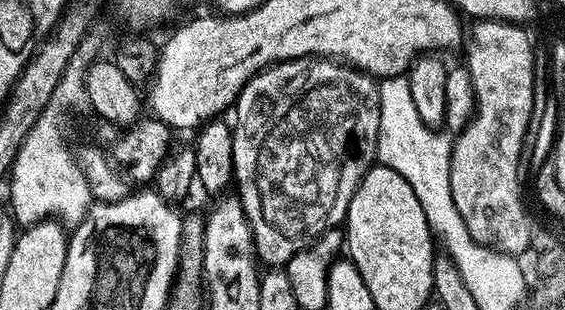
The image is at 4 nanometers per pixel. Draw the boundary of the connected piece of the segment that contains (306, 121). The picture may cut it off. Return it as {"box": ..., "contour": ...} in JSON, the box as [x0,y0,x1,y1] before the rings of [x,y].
{"box":[232,57,380,268],"contour":[[[307,57],[304,59],[291,59],[285,63],[273,64],[253,75],[244,85],[236,100],[238,116],[232,119],[232,161],[234,162],[234,180],[238,185],[236,194],[242,202],[244,213],[248,217],[250,227],[254,230],[254,254],[262,259],[271,268],[281,268],[296,253],[303,251],[308,245],[320,238],[325,231],[335,230],[345,220],[346,210],[367,171],[375,166],[375,148],[378,146],[380,133],[380,97],[378,96],[378,83],[373,75],[368,75],[358,68],[349,66],[341,61],[325,57]]]}

